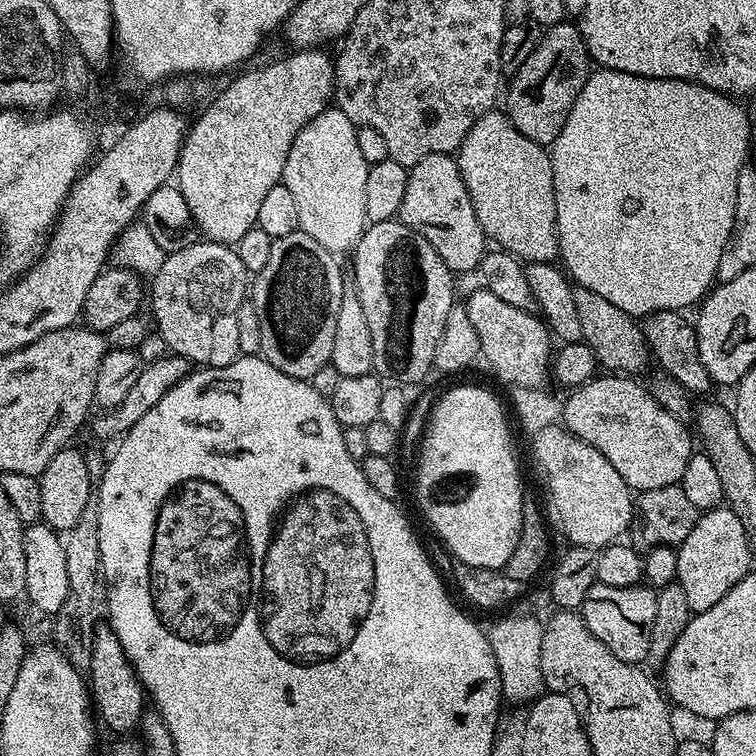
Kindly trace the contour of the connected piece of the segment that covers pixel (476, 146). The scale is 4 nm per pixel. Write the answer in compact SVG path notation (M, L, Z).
M493 110L487 112L487 114L482 115L479 119L476 120L474 126L471 127L470 133L463 139L463 142L460 144L459 148L456 152L456 161L460 168L460 173L463 176L463 181L466 182L467 192L471 195L471 202L474 204L475 213L478 217L479 225L482 226L484 230L485 237L492 241L494 240L497 244L495 244L499 249L502 249L505 252L511 253L515 258L518 260L525 262L525 263L553 263L559 257L559 250L560 250L560 243L557 240L557 200L556 200L556 191L553 188L553 166L552 166L552 159L549 151L543 146L536 142L531 142L530 138L526 138L525 135L522 135L520 131L508 120L508 117L505 113L502 113L498 110Z

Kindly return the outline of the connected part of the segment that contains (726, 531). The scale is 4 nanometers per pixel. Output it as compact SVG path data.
M727 506L712 508L709 512L697 515L694 530L690 530L690 534L686 534L684 541L676 548L676 557L678 558L676 583L685 591L686 602L690 602L693 614L710 610L710 606L715 606L719 600L726 598L726 594L730 594L730 590L734 590L734 586L742 582L742 578L754 564L742 522L738 522L738 514L734 514Z

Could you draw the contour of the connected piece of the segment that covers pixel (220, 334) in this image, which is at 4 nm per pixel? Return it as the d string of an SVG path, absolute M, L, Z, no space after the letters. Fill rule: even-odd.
M205 239L199 243L188 242L184 247L165 255L161 268L150 280L150 316L155 331L169 353L186 358L196 366L225 368L241 355L238 346L238 310L246 303L250 292L250 273L242 264L235 247L213 244L211 240Z

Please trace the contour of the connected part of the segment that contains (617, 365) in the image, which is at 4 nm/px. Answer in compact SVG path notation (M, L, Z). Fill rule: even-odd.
M575 285L574 306L581 322L583 343L591 347L597 363L607 371L618 374L638 374L650 362L648 344L645 342L641 325L631 316L618 309L612 302L607 302L600 294L595 294L586 287Z

